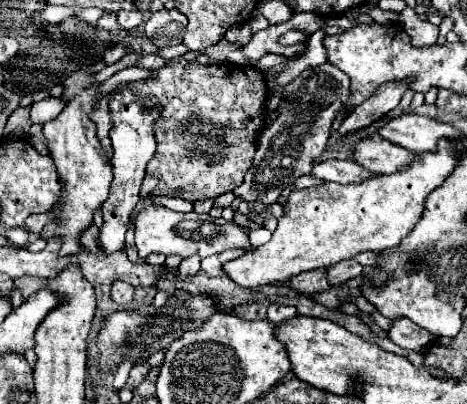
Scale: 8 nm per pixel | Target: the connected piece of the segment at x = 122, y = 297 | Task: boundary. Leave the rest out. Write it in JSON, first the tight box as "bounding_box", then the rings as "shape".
{"bounding_box":[112,280,134,304],"shape":[[[116,280],[112,284],[112,300],[116,304],[128,304],[128,302],[132,302],[132,298],[134,298],[132,284],[126,284],[126,282],[120,282],[120,280]]]}

